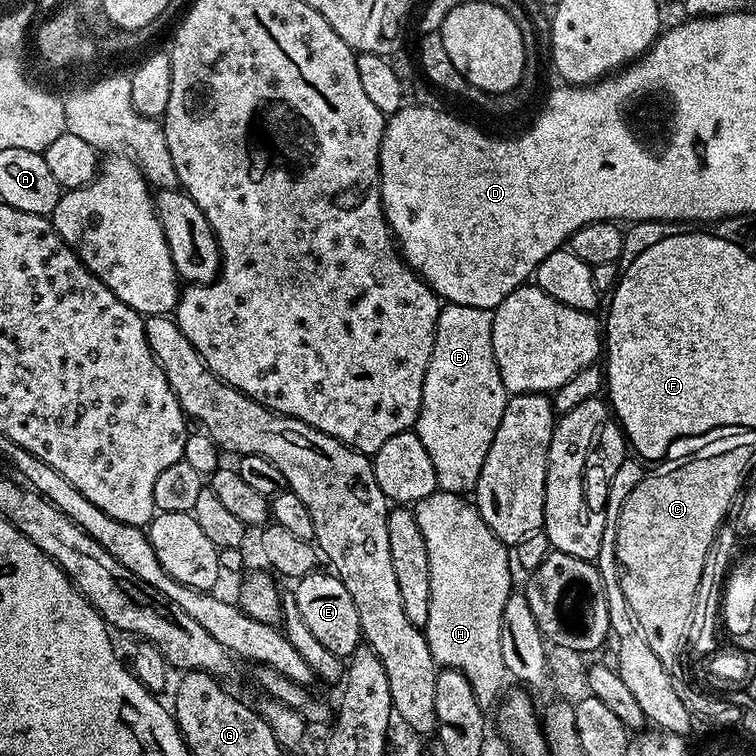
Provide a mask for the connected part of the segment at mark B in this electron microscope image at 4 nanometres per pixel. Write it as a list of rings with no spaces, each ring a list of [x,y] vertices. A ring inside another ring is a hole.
[[[445,303],[436,323],[434,350],[414,429],[434,462],[439,491],[468,494],[475,489],[509,395],[492,349],[492,312],[478,306]]]

